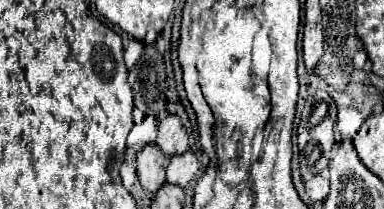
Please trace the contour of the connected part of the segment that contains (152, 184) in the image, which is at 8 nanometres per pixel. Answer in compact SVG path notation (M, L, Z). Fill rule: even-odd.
M155 143L145 145L137 153L137 177L147 193L157 193L159 187L165 183L165 169L169 165L167 155L155 147Z

